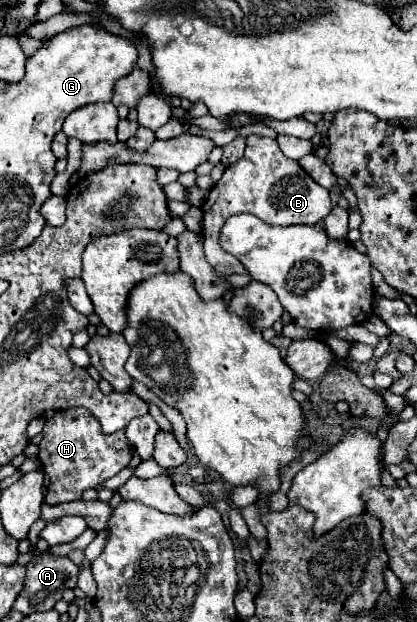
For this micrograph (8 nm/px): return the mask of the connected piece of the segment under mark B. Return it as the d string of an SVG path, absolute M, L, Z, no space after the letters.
M248 136L244 156L228 166L218 180L218 184L210 190L208 200L202 206L204 212L204 256L212 268L220 274L248 274L242 264L236 264L234 256L224 252L218 244L222 224L242 212L250 212L272 226L292 226L292 224L318 224L332 210L330 194L326 188L318 186L296 160L284 158L274 138Z

